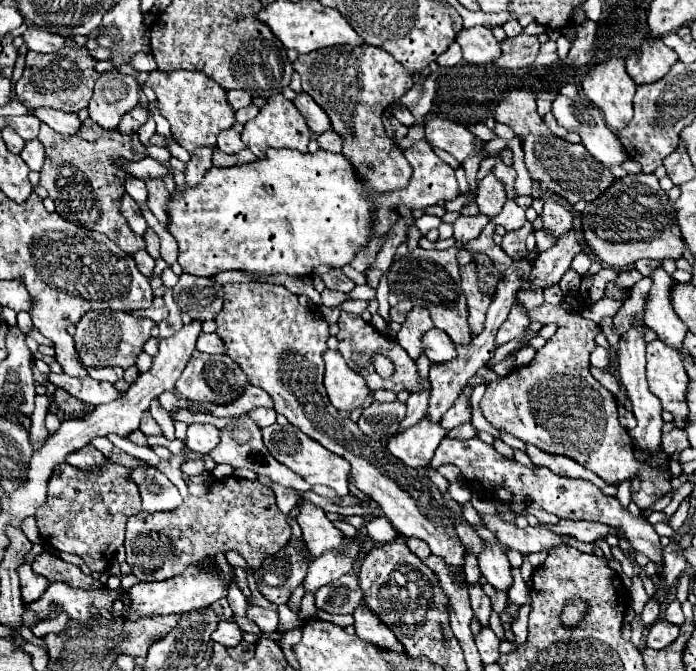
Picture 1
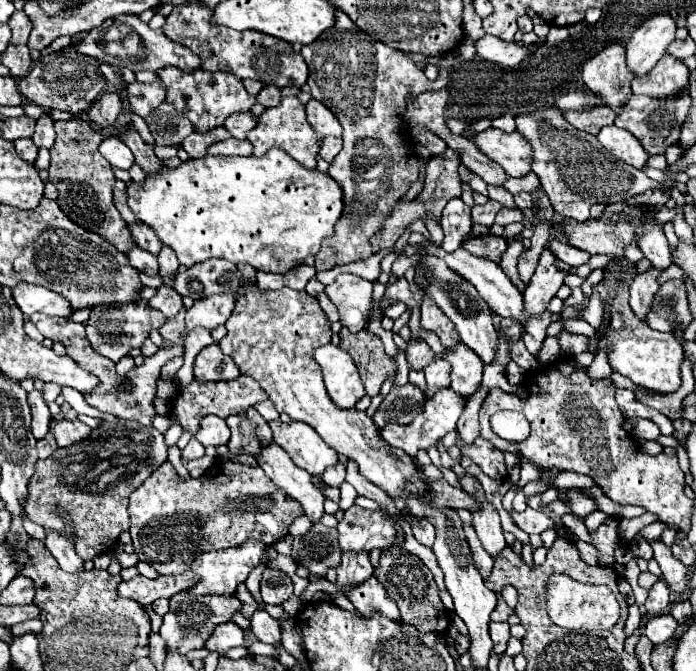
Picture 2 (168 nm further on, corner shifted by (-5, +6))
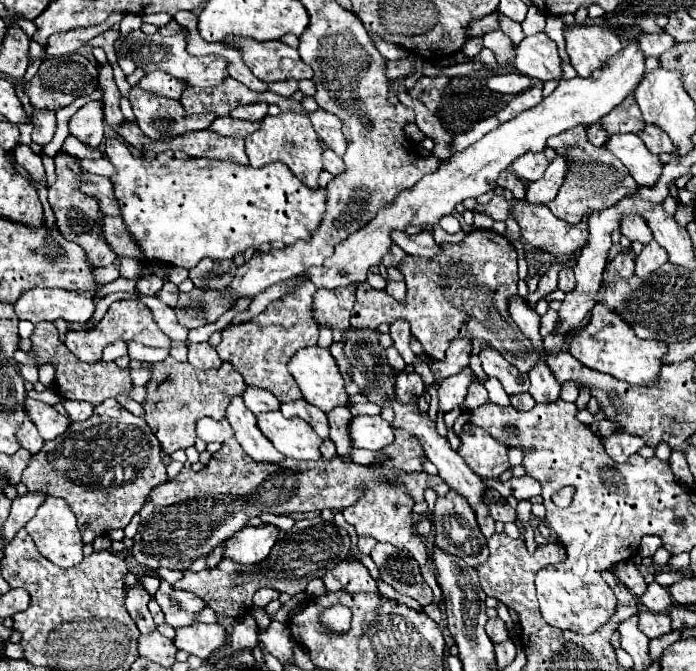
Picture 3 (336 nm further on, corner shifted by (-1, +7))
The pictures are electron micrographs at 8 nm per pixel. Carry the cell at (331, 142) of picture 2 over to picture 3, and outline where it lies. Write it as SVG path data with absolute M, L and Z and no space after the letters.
M323 149L323 167L331 173L331 175L337 175L345 169L343 165L343 159L339 155L335 155L331 149Z

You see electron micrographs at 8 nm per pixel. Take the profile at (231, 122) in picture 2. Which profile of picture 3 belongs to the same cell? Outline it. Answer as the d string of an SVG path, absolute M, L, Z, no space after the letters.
M253 103L253 105L243 105L231 111L231 117L243 119L243 121L261 121L267 115L267 105L265 103Z

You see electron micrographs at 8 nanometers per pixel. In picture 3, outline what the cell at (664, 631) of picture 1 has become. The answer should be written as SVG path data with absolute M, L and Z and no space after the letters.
M641 611L639 613L639 629L649 637L661 637L665 633L671 631L671 621L667 613L649 613L649 611Z

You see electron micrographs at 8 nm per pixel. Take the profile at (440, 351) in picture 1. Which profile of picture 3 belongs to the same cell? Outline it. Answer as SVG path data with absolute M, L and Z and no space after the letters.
M471 381L469 391L467 391L467 397L465 397L465 405L463 405L463 407L467 407L467 409L475 409L477 405L483 405L483 403L487 403L487 401L489 401L489 399L487 399L487 393L485 393L483 383Z

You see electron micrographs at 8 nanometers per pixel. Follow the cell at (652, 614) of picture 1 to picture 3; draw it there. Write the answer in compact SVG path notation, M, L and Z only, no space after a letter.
M655 581L649 583L647 591L641 595L641 603L653 613L663 613L673 605L673 601L669 597L669 591L665 587L661 587L659 583L655 583Z

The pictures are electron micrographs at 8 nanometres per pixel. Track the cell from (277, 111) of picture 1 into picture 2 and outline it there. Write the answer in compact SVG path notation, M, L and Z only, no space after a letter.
M285 96L283 102L275 108L267 108L261 116L259 116L259 124L249 130L247 140L253 144L255 152L253 156L263 156L267 154L271 148L279 148L283 152L287 152L291 158L295 158L301 166L305 168L315 168L317 166L317 154L319 154L319 136L317 132L309 126L307 122L307 114L305 114L305 106L299 102L299 98L295 96Z

